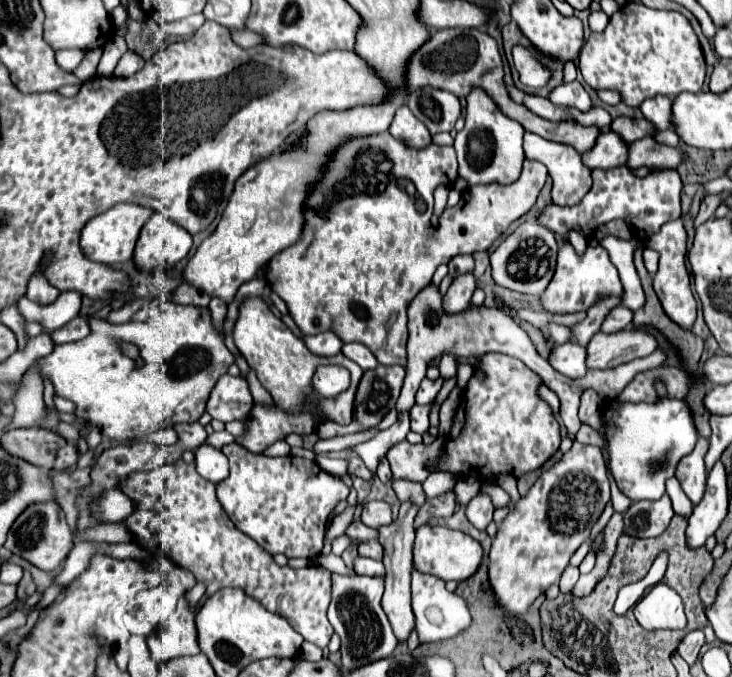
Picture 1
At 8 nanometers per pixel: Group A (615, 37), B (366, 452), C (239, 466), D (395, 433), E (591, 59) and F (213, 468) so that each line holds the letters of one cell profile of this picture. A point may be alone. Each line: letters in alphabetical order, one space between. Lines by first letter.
A E
B D
C
F

